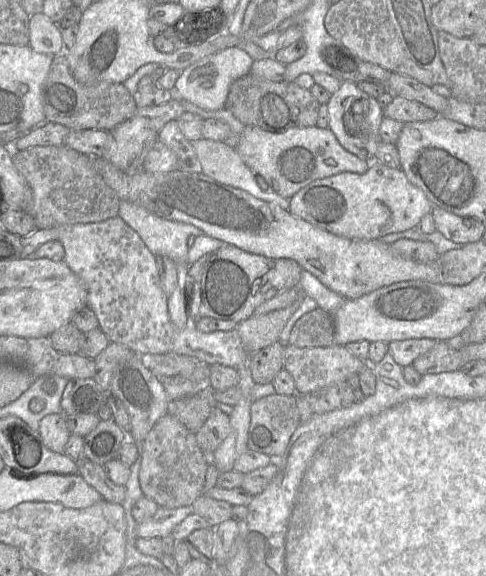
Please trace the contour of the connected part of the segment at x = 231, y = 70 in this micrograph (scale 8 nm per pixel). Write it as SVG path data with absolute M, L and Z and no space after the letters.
M226 48L186 67L176 80L174 88L169 91L174 91L181 99L202 109L209 111L223 109L230 86L238 78L250 73L253 61L241 48Z

